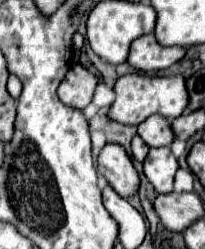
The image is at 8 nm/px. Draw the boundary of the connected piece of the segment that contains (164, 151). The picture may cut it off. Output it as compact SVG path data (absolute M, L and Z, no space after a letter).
M151 148L147 154L147 160L143 162L145 176L153 184L157 194L173 192L173 176L179 168L175 156L171 154L171 148Z

